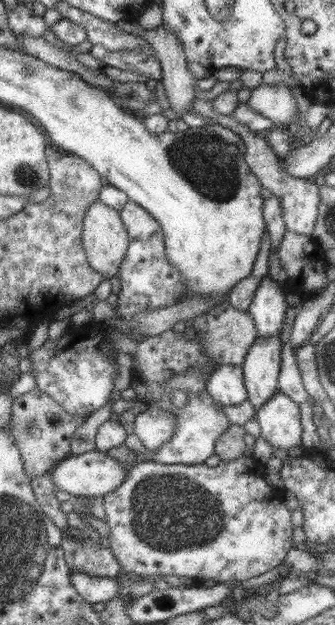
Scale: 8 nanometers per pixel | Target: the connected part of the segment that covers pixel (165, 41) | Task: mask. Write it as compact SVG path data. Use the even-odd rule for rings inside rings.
M136 19L116 21L115 26L127 33L135 33L135 36L142 37L150 48L153 50L154 56L158 59L161 66L161 77L159 81L162 83L162 89L168 99L170 108L176 113L178 119L185 113L191 113L190 103L194 98L196 87L196 79L191 76L187 70L187 60L176 35L169 31L165 26L157 26L155 29L144 29Z

